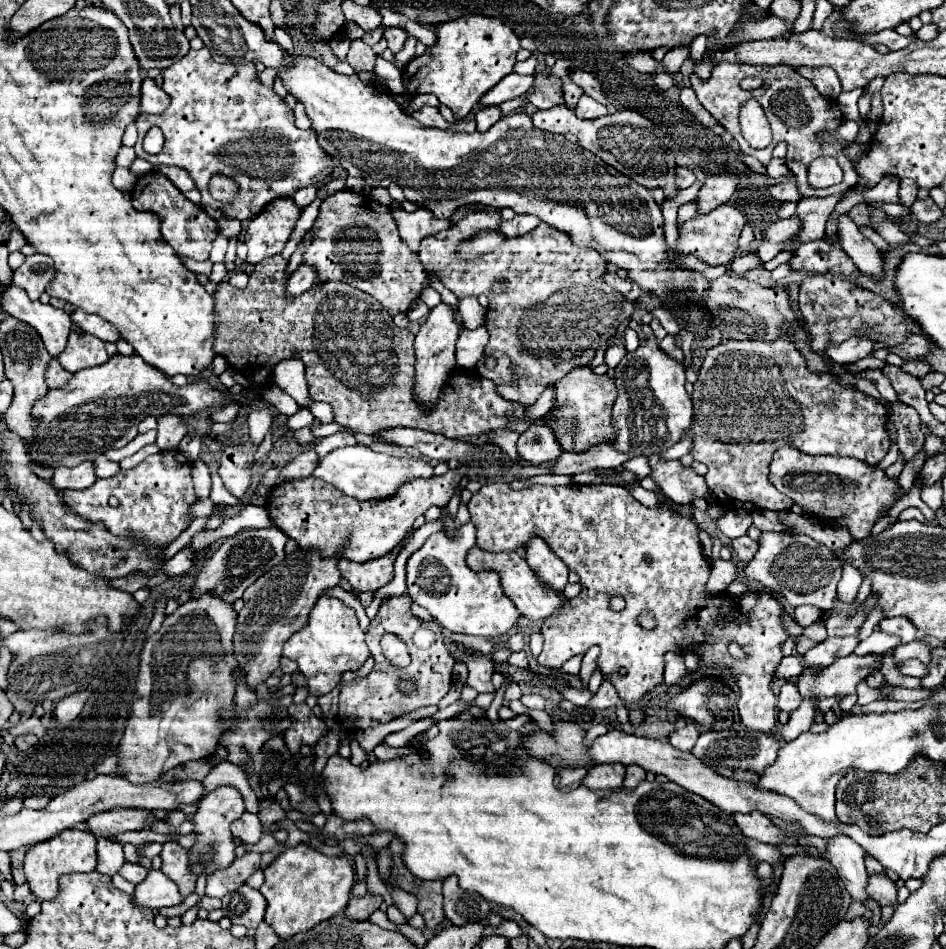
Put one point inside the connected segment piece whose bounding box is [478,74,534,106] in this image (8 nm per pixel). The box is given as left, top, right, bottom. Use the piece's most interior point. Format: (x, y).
(513, 86)

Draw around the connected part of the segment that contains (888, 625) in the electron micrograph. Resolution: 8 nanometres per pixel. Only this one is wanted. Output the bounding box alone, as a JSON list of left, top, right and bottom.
[879,618,918,644]

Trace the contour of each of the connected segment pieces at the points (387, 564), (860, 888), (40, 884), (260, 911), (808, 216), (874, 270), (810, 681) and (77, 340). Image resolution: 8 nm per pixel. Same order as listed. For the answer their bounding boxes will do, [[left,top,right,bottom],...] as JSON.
[[338,552,396,592],[822,834,868,902],[24,830,96,902],[222,884,266,928],[796,194,844,242],[838,214,882,276],[796,654,882,704],[56,332,110,372]]

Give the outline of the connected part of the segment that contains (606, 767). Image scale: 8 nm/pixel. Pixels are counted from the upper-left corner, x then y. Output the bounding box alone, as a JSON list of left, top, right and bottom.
[582,764,624,790]

